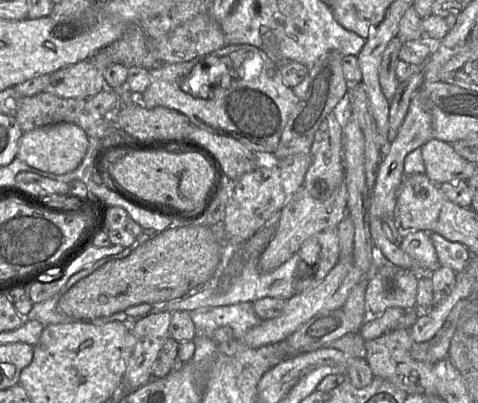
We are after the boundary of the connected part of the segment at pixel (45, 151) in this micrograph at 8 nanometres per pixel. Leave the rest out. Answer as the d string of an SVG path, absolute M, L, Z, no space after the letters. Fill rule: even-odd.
M58 122L24 132L19 139L17 157L42 171L65 174L80 165L88 144L88 135L81 127L71 122Z

